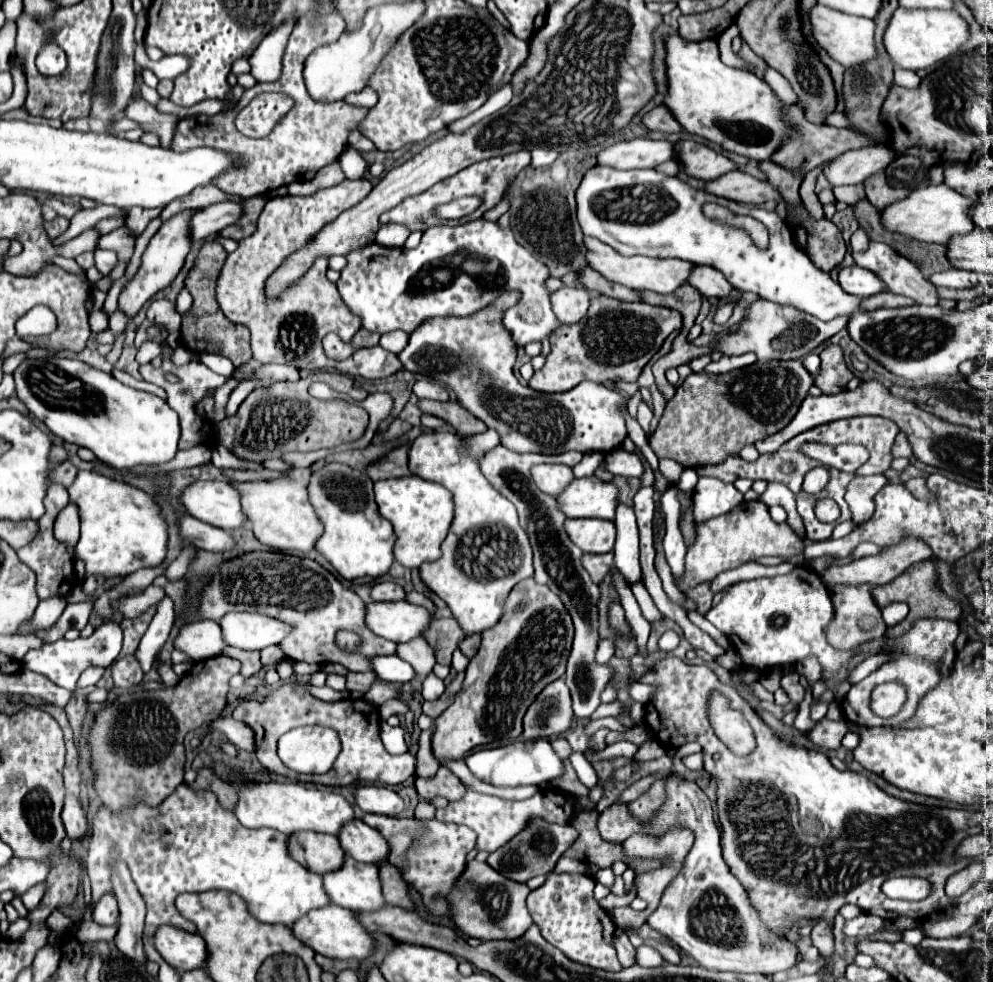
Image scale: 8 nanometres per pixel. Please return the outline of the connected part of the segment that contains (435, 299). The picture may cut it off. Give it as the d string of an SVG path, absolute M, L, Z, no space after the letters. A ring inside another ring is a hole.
M486 218L472 220L468 224L460 226L432 226L424 232L422 242L408 250L408 248L386 248L376 242L366 242L358 248L352 248L346 256L346 266L342 268L340 280L338 280L338 292L346 306L360 318L362 328L376 332L376 334L388 334L394 330L402 330L408 336L420 328L426 320L432 318L448 318L448 316L472 316L490 304L494 304L500 294L506 290L516 290L522 294L520 302L504 310L502 314L502 326L510 330L514 344L526 346L528 342L542 342L546 336L552 336L562 322L552 310L550 304L550 290L546 286L546 280L550 278L550 270L544 262L538 262L532 254L528 254L526 248L522 248L510 226L502 228L498 222L490 222ZM496 262L494 272L486 272L488 264Z

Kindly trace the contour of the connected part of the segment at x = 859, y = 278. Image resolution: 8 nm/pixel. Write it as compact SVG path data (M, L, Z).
M858 266L842 268L838 282L848 294L854 294L860 298L868 298L868 296L874 296L874 294L888 290L886 284L882 282L882 278L878 278L874 272L858 268Z

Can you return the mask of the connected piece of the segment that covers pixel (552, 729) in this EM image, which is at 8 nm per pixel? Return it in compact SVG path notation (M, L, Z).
M558 678L550 682L538 698L532 702L524 716L524 740L536 738L552 738L564 734L572 728L574 712L572 712L572 698L566 682Z

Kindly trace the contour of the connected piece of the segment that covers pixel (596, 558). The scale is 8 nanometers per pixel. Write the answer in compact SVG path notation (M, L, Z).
M606 552L606 554L584 554L582 562L584 562L584 568L588 570L590 578L596 584L602 584L602 580L614 568L614 554L612 552Z

